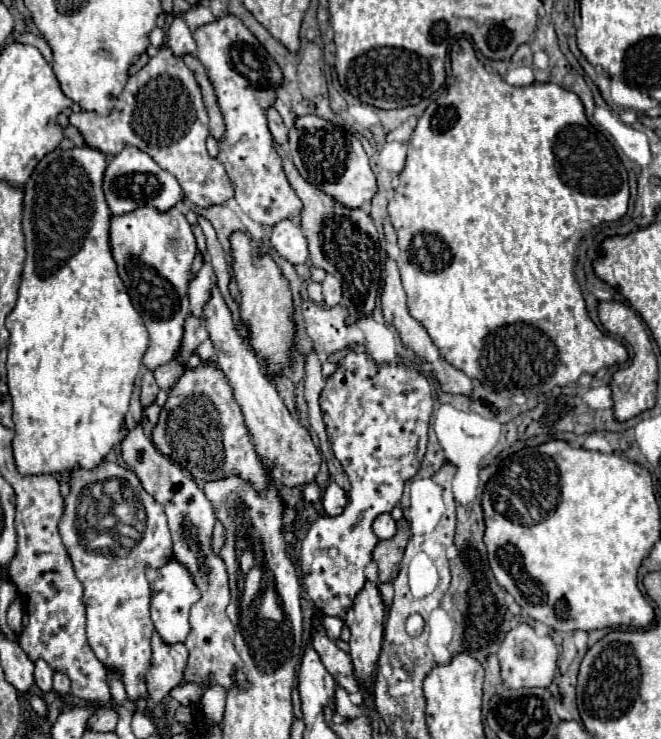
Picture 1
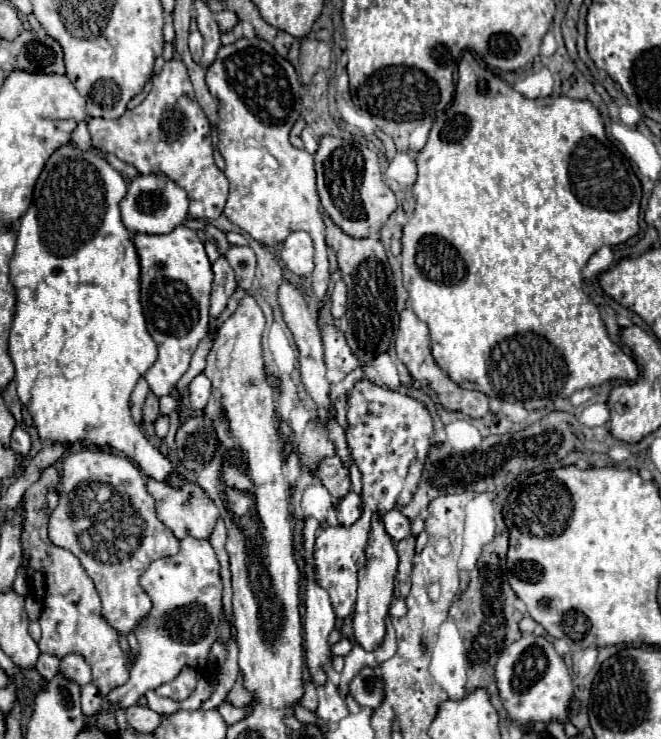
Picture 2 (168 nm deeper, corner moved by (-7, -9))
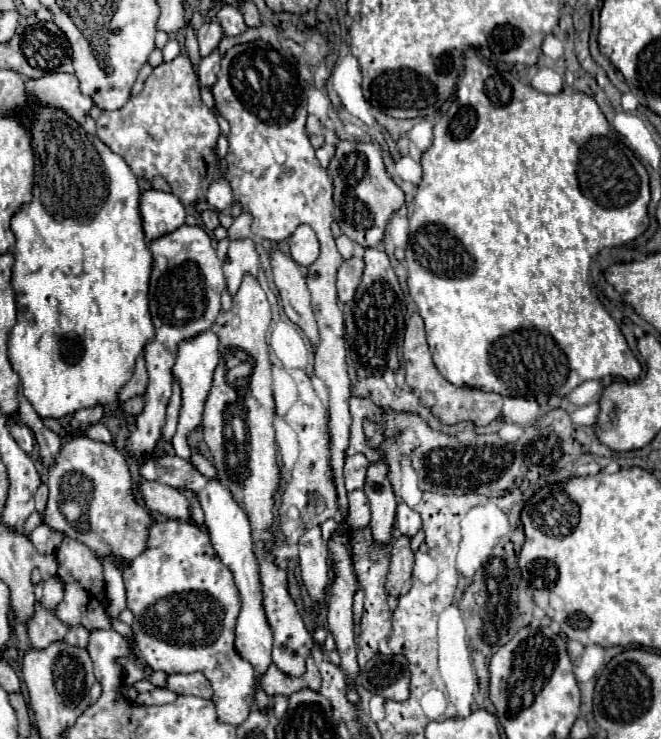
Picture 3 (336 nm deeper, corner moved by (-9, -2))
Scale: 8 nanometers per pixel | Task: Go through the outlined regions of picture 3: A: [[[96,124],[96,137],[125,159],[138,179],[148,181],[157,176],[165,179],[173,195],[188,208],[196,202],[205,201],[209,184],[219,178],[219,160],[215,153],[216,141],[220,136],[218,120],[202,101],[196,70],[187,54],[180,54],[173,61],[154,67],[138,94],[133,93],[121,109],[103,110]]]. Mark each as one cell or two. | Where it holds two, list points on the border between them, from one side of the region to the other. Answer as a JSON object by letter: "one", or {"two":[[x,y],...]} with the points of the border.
{"A":"one"}

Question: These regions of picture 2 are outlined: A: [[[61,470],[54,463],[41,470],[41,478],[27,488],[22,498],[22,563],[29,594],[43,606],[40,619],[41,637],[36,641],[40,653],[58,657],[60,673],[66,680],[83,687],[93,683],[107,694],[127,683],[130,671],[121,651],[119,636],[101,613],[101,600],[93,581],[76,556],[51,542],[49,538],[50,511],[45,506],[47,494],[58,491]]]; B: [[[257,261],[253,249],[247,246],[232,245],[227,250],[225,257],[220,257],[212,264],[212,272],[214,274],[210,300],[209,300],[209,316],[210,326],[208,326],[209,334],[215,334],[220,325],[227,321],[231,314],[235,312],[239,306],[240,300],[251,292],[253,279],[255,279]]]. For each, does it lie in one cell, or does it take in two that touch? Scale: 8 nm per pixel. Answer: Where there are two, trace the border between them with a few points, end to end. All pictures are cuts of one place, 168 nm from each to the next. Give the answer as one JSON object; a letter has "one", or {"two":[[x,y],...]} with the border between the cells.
{"A":{"two":[[61,660],[65,655],[76,652],[89,667],[92,682]]},"B":{"two":[[224,257],[233,272],[235,287],[228,297],[224,308],[215,317],[210,319]]}}

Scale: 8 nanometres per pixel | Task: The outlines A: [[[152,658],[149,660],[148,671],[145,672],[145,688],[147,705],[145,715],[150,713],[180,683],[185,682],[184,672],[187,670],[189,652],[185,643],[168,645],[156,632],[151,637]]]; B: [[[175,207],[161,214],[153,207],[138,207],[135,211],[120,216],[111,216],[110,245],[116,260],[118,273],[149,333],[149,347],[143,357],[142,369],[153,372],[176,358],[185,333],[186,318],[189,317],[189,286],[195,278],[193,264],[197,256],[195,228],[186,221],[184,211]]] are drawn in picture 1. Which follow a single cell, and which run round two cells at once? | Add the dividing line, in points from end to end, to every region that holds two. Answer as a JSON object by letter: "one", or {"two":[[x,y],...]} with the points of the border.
{"A":"one","B":"one"}

